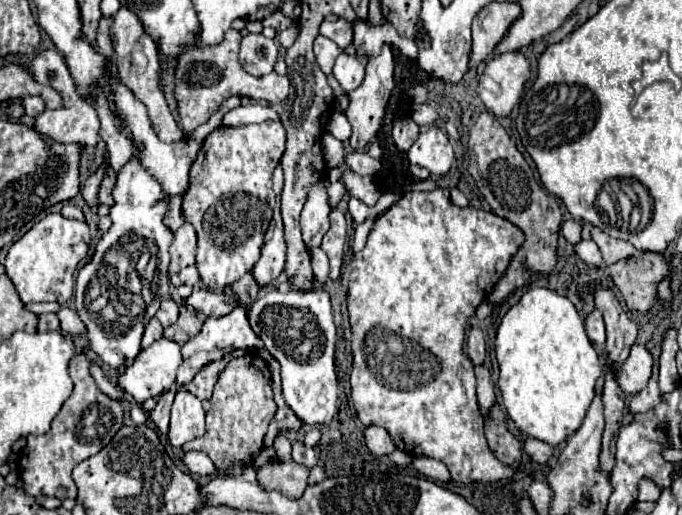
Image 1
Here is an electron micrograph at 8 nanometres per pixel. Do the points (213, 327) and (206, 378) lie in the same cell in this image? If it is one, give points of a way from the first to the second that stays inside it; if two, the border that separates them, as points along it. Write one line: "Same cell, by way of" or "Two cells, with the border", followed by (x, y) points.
Two cells, with the border (184, 386), (190, 383), (206, 364), (220, 360), (236, 349), (248, 349), (251, 351)

